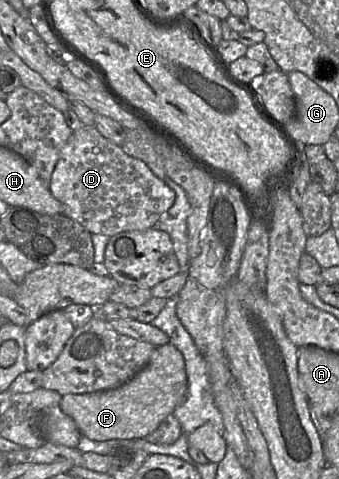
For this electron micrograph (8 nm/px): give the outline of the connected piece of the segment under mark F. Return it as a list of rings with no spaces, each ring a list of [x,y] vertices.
[[[168,343],[155,346],[148,364],[124,385],[102,392],[66,394],[62,396],[59,406],[64,414],[72,418],[82,435],[93,441],[145,438],[184,402],[187,391],[188,381],[184,358],[175,346]]]

